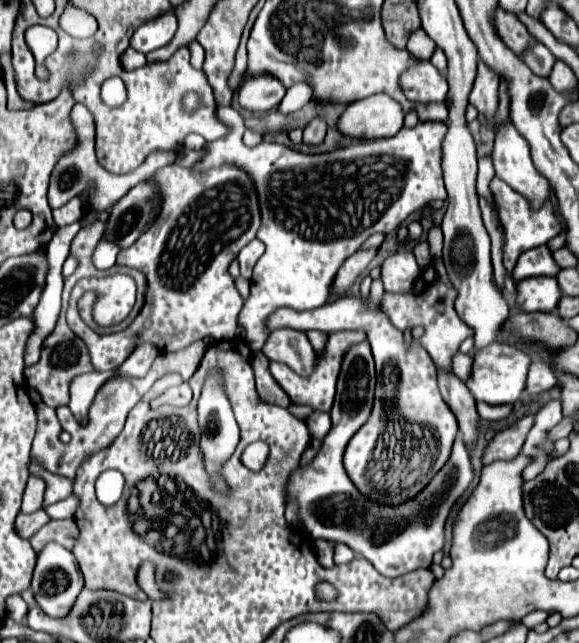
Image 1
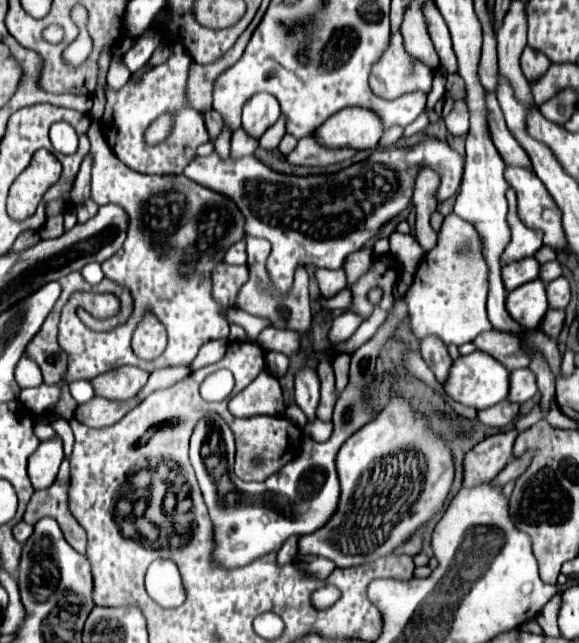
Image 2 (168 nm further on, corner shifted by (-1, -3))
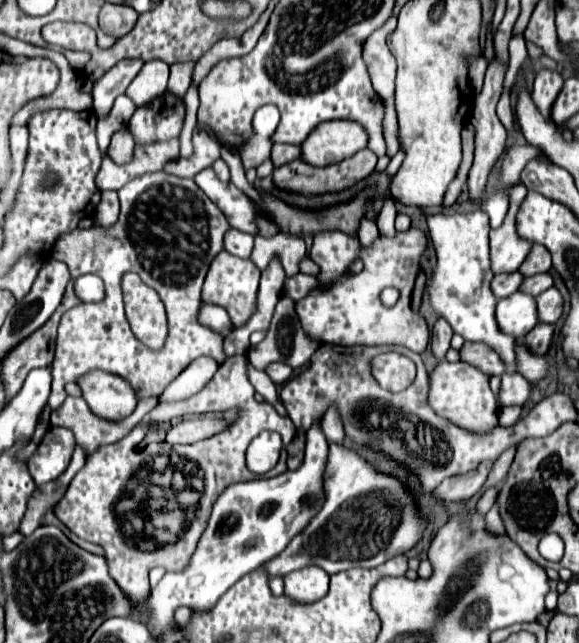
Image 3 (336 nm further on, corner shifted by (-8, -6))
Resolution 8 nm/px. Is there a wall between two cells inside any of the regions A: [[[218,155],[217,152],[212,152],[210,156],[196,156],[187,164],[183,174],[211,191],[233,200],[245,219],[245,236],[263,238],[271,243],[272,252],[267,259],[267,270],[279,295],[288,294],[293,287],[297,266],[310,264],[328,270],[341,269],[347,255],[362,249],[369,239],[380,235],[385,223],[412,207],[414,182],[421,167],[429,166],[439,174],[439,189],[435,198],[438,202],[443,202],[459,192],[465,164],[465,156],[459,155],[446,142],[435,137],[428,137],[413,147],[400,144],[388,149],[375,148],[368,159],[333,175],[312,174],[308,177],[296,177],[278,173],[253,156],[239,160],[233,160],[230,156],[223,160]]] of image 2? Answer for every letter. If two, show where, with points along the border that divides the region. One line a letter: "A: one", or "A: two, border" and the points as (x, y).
A: one

